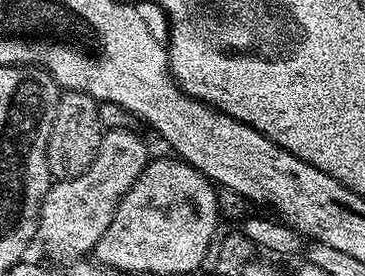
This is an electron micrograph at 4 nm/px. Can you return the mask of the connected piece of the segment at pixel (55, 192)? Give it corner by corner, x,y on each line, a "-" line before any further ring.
130,127
107,128
102,134
102,142
96,151
96,159
80,175
58,179
51,184
43,199
38,215
37,240
47,245
58,257
70,257
69,259
82,259
93,254
96,243
104,231
108,231
108,223
116,215
116,207
120,199
136,183
140,171
144,171
148,154
146,145
133,133

